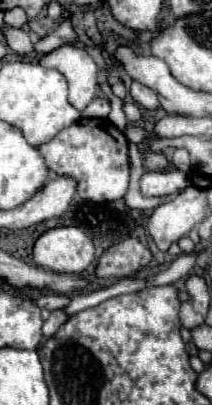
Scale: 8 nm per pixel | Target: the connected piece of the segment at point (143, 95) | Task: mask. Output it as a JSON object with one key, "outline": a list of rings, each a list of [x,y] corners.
{"outline":[[[132,82],[130,84],[130,96],[134,98],[134,102],[146,110],[156,110],[158,104],[158,96],[154,94],[154,90],[150,90],[148,86],[142,86],[140,82]]]}

